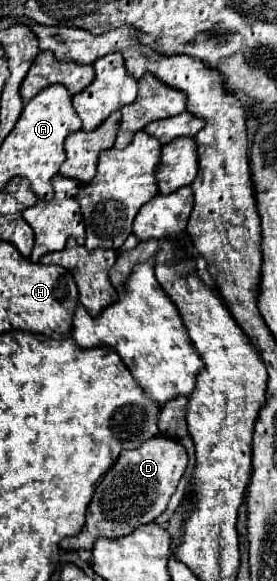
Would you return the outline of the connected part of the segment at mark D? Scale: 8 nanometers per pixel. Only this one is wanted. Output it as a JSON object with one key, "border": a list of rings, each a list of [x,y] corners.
{"border":[[[153,437],[141,447],[121,451],[115,465],[107,471],[103,481],[97,485],[93,499],[87,507],[87,523],[81,533],[65,537],[59,545],[63,549],[93,549],[99,537],[123,537],[141,525],[151,523],[161,515],[169,503],[169,497],[177,489],[179,479],[187,467],[185,447],[167,437]]]}

